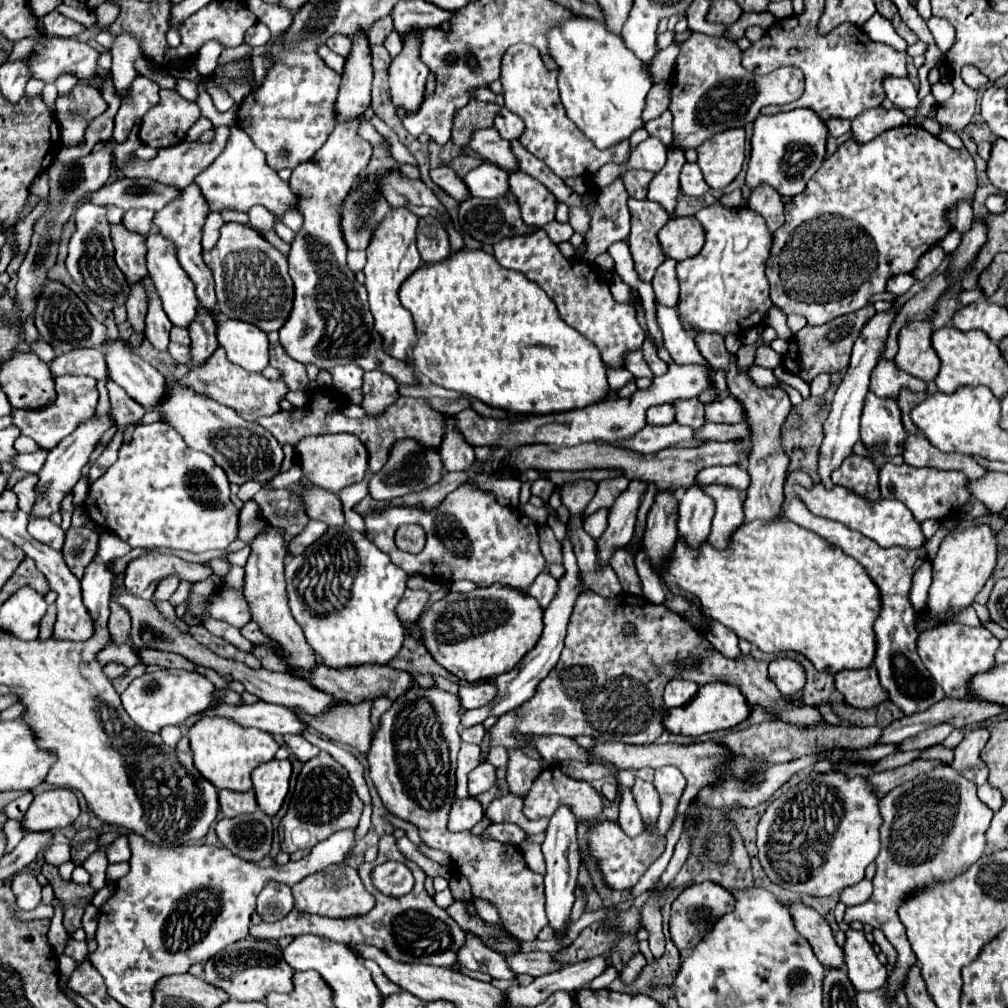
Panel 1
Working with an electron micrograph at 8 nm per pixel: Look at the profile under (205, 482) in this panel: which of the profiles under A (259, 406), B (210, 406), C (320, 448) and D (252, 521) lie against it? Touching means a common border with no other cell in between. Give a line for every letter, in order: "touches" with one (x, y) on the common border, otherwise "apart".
A: apart
B: touches (186, 443)
C: apart
D: touches (237, 523)

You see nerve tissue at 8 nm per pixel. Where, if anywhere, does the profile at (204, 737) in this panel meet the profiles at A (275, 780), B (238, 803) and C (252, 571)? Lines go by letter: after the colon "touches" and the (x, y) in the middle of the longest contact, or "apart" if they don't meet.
A: touches (256, 767)
B: touches (234, 791)
C: apart

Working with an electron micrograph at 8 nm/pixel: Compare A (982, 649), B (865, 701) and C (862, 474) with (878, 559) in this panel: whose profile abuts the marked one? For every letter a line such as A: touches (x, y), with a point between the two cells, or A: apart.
A: touches (926, 667)
B: touches (880, 681)
C: apart

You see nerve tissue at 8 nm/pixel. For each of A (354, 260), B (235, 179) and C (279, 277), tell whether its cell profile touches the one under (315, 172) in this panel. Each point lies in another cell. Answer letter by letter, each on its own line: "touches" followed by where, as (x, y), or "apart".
A: touches (347, 263)
B: touches (294, 193)
C: touches (293, 292)

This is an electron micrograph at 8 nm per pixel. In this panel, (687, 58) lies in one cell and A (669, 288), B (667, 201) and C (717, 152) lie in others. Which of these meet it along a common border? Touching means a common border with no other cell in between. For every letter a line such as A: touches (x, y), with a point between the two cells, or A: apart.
A: apart
B: touches (677, 149)
C: touches (718, 133)

